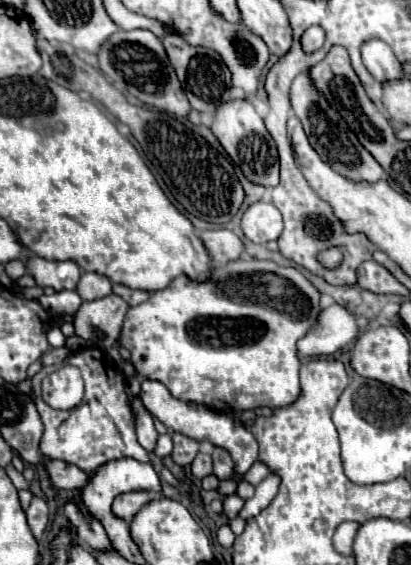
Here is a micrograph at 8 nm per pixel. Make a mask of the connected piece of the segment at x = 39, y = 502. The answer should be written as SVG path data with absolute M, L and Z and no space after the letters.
M33 497L29 509L25 511L27 513L27 521L29 521L29 527L33 531L33 535L39 539L49 523L49 507L47 503L41 499L41 497Z

